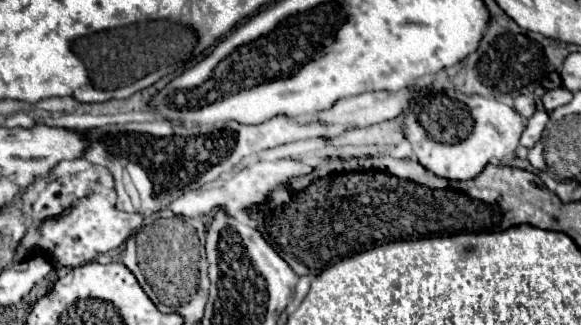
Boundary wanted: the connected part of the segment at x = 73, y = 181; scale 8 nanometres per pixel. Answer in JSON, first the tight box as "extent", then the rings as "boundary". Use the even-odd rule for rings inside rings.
{"extent":[17,168,143,268],"boundary":[[[93,168],[47,184],[31,206],[31,224],[21,238],[17,252],[21,254],[25,250],[25,254],[31,254],[39,248],[49,254],[57,266],[75,268],[83,262],[91,262],[97,254],[119,248],[141,226],[143,216],[117,210],[115,200],[113,176],[99,174]]]}

